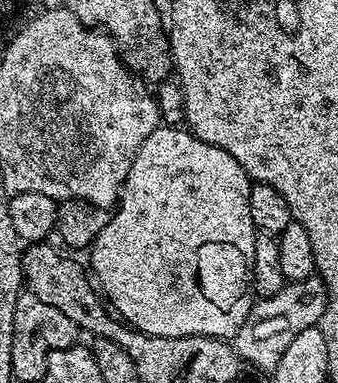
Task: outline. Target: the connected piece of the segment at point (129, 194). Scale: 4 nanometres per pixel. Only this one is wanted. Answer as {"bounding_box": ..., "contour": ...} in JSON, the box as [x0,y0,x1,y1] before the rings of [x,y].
{"bounding_box":[91,124,257,340],"contour":[[[161,124],[158,125],[156,130],[149,133],[147,140],[143,140],[143,144],[131,164],[129,174],[125,178],[125,185],[119,191],[119,201],[112,211],[109,223],[105,225],[103,232],[99,232],[99,236],[93,241],[91,247],[93,270],[91,268],[91,274],[103,295],[104,301],[135,330],[141,330],[143,333],[152,334],[155,337],[203,336],[229,340],[244,325],[245,317],[249,314],[251,305],[250,299],[245,299],[245,293],[250,293],[251,290],[251,278],[247,273],[247,252],[252,251],[257,239],[253,224],[253,213],[249,207],[251,179],[244,168],[226,150],[218,146],[212,146],[188,129],[185,130],[172,130],[171,127]]]}

